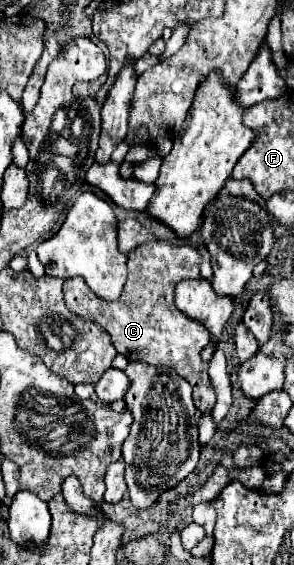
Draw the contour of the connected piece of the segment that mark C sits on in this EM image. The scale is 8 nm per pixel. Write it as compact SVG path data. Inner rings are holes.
M145 242L129 252L129 278L123 294L115 302L97 298L83 278L65 280L65 304L81 316L91 316L111 336L119 354L125 352L131 360L143 360L151 366L167 366L181 374L193 386L193 404L201 414L209 414L215 406L215 388L207 374L207 364L201 360L201 350L209 346L209 330L189 316L181 314L173 304L175 286L181 280L199 278L199 252L187 242L165 244Z

